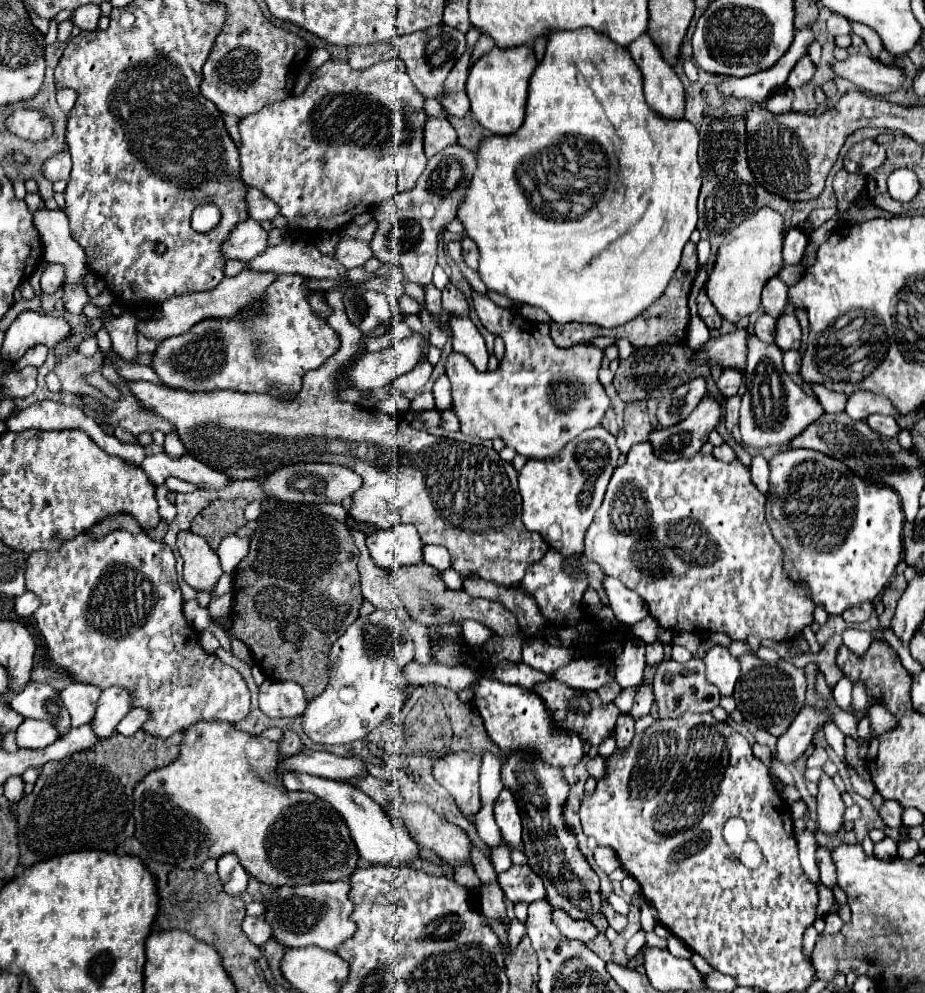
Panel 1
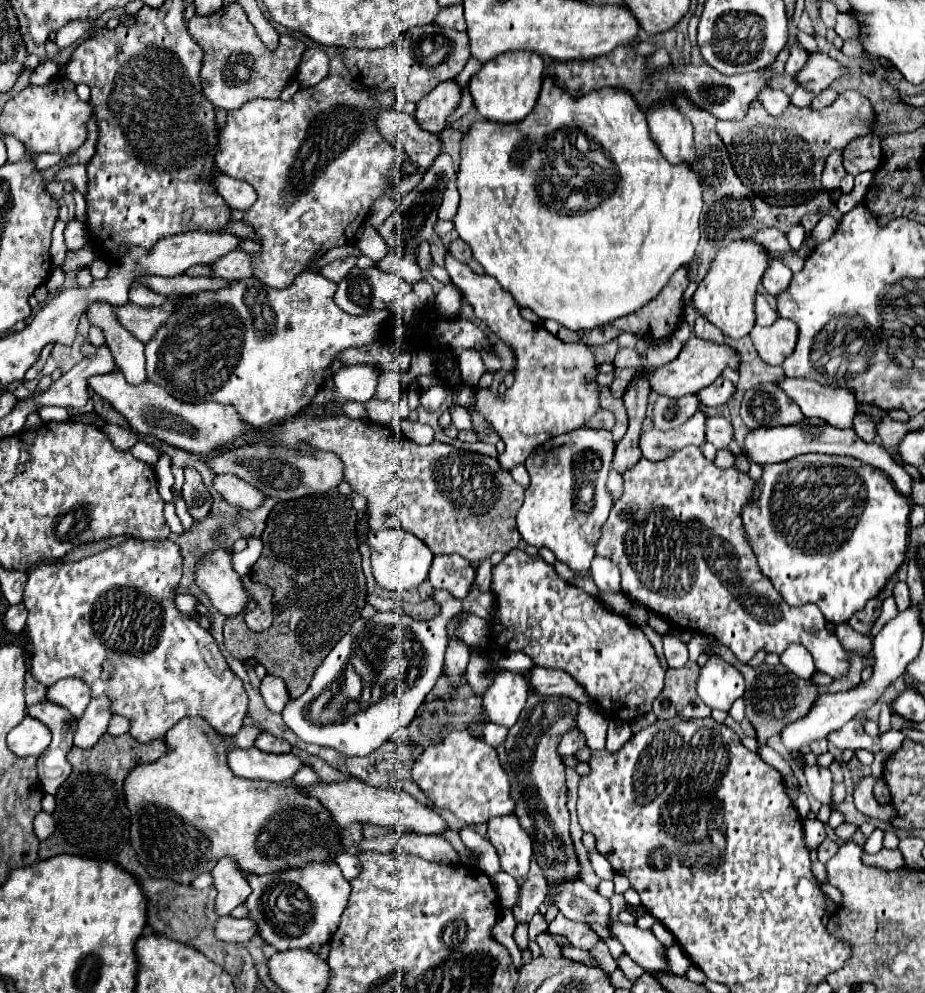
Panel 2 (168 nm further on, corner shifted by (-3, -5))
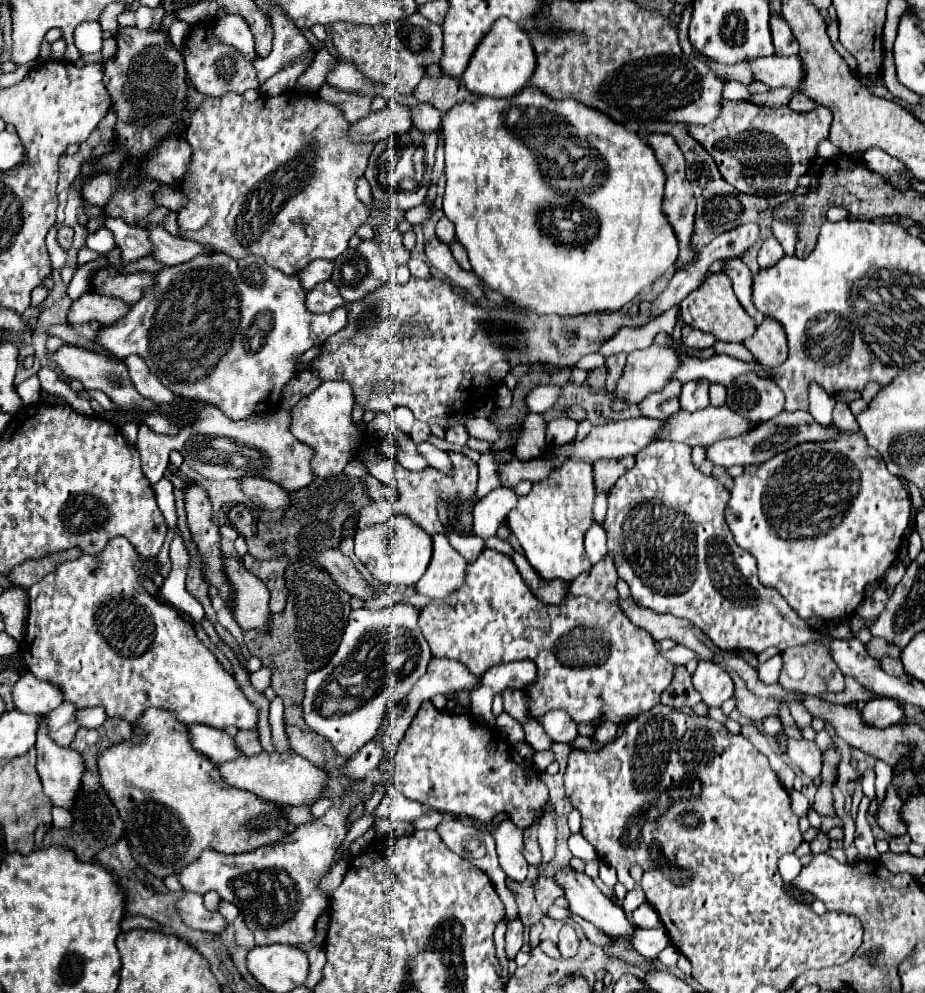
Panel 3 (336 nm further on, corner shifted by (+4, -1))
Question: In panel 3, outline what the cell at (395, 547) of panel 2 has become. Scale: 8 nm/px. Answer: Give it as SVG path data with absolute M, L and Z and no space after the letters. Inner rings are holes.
M394 515L390 521L356 531L356 557L368 571L386 585L416 585L432 559L432 537L412 523L406 515Z

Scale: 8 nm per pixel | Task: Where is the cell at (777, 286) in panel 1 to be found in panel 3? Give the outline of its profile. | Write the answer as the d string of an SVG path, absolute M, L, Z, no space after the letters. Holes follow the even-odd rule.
M774 235L766 237L764 243L762 243L762 247L760 247L760 251L758 251L758 265L762 269L766 269L766 267L776 265L782 257L784 257L784 251L782 251L780 243L776 241L776 237Z

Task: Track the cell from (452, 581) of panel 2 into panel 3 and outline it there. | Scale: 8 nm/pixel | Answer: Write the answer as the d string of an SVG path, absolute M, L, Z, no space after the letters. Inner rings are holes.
M434 535L434 555L428 571L416 583L416 591L426 597L446 597L462 585L464 567L464 557L448 543L448 537Z

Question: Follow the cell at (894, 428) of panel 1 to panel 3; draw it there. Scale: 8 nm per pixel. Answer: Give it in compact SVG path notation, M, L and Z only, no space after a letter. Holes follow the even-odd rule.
M842 401L836 403L834 407L834 421L832 421L838 429L842 431L858 431L858 423L856 423L856 417L852 415L850 407Z

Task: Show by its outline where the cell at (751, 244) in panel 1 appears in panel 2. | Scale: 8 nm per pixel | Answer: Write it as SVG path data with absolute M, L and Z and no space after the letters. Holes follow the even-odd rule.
M735 239L723 249L719 249L717 257L711 263L709 273L699 283L693 295L693 307L707 317L715 327L723 331L723 335L731 339L741 339L749 335L755 325L755 295L763 273L767 271L771 259L765 247L759 247L751 239Z

